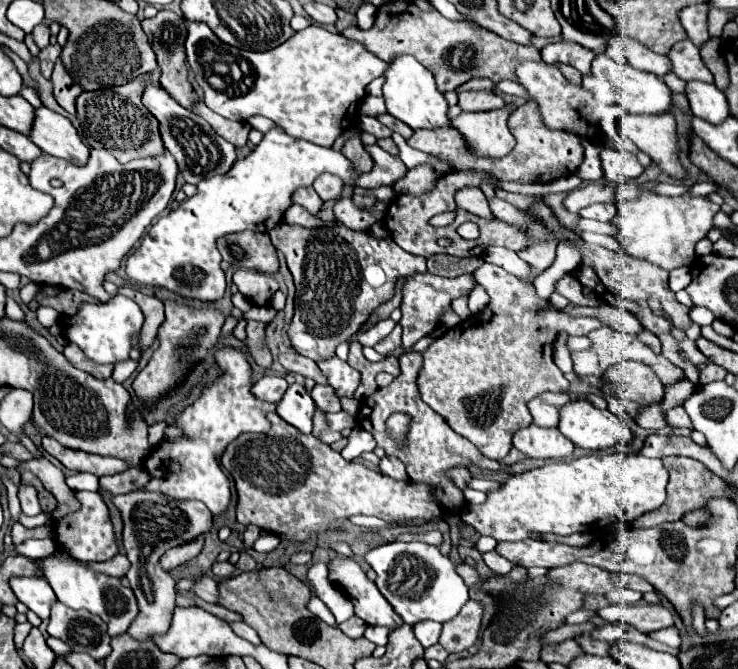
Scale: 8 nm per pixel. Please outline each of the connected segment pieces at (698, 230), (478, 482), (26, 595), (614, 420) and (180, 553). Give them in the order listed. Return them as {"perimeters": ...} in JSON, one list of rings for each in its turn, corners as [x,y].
{"perimeters":[[[[646,190],[638,200],[618,204],[612,226],[618,230],[618,240],[622,242],[628,256],[648,260],[666,270],[674,270],[686,266],[688,260],[696,256],[694,246],[708,234],[718,210],[720,206],[708,202],[706,198],[692,198],[688,194],[666,198]]],[[[472,478],[472,482],[470,482],[470,488],[474,488],[474,490],[482,490],[482,492],[496,490],[498,486],[500,486],[500,482],[494,482],[494,480],[484,480],[484,478]]],[[[12,578],[10,586],[18,600],[36,612],[42,620],[50,616],[50,608],[58,598],[44,578]]],[[[576,400],[576,402],[568,402],[562,410],[560,410],[560,424],[558,430],[572,440],[576,446],[580,448],[590,448],[590,450],[610,450],[616,444],[626,444],[632,442],[634,434],[632,430],[618,418],[614,416],[610,410],[598,410],[594,408],[588,400]]],[[[204,538],[200,540],[194,540],[190,544],[184,544],[184,546],[176,546],[176,548],[170,548],[162,558],[160,558],[160,566],[164,570],[172,570],[176,566],[182,566],[184,562],[192,560],[200,550],[202,550],[202,544],[204,544]]]]}

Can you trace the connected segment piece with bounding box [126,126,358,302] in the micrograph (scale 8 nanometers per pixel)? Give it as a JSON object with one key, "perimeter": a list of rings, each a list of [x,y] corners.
{"perimeter":[[[278,126],[272,128],[246,158],[236,160],[230,172],[200,182],[192,198],[182,202],[168,216],[162,216],[148,230],[134,254],[128,256],[128,278],[144,286],[166,288],[184,298],[216,302],[226,292],[226,276],[220,268],[222,256],[216,248],[216,240],[246,228],[270,232],[292,206],[292,192],[302,186],[312,186],[316,176],[326,172],[340,176],[346,186],[356,188],[356,166],[342,152],[292,138]]]}

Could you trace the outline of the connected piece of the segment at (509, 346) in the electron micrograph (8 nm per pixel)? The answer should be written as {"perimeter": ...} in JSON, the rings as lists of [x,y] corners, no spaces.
{"perimeter":[[[482,264],[476,272],[474,272],[474,278],[478,280],[478,284],[482,284],[486,288],[486,292],[490,294],[490,304],[488,308],[478,314],[478,316],[470,316],[466,322],[460,322],[456,328],[448,330],[444,336],[440,336],[436,342],[430,344],[430,348],[424,350],[424,366],[420,370],[420,376],[418,376],[418,388],[420,388],[420,396],[422,400],[432,406],[440,416],[444,416],[444,420],[450,424],[452,430],[456,430],[458,434],[462,434],[464,438],[468,438],[486,458],[492,458],[492,460],[502,460],[508,456],[508,452],[512,450],[512,436],[518,432],[518,428],[526,428],[528,424],[532,424],[532,414],[528,412],[528,400],[532,400],[534,396],[538,396],[540,392],[568,392],[568,386],[570,382],[564,378],[564,374],[558,370],[558,366],[554,364],[552,360],[552,352],[554,352],[554,340],[558,336],[560,330],[566,330],[570,336],[586,336],[588,332],[596,330],[596,328],[602,328],[604,322],[598,320],[598,318],[570,318],[566,316],[564,312],[556,310],[548,300],[540,300],[534,292],[534,286],[526,286],[522,284],[518,278],[494,278],[494,264]]]}

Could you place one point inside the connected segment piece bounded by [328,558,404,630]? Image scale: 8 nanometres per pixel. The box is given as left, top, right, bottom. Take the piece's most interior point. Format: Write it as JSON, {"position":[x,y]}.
{"position":[370,605]}

